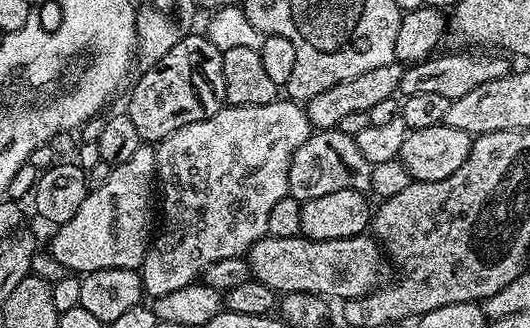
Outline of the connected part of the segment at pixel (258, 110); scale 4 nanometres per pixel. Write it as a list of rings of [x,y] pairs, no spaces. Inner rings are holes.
[[[279,99],[259,105],[227,104],[216,115],[188,123],[157,142],[156,185],[162,188],[160,228],[153,234],[140,268],[142,292],[153,299],[195,284],[212,263],[249,254],[251,247],[268,234],[268,215],[290,192],[288,171],[292,155],[312,134],[310,117],[299,102]]]

